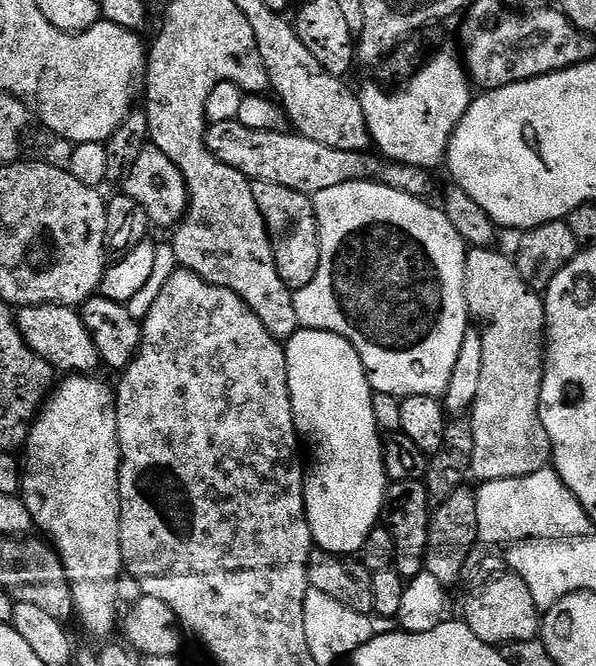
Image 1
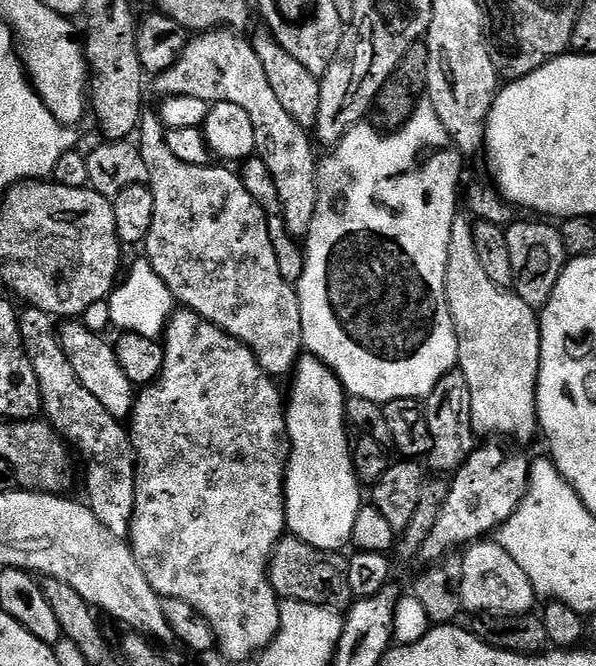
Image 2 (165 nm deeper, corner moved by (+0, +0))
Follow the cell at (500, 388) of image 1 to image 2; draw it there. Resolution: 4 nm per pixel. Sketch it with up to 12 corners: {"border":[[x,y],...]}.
{"border":[[450,230],[446,298],[473,409],[538,436],[540,317]]}

